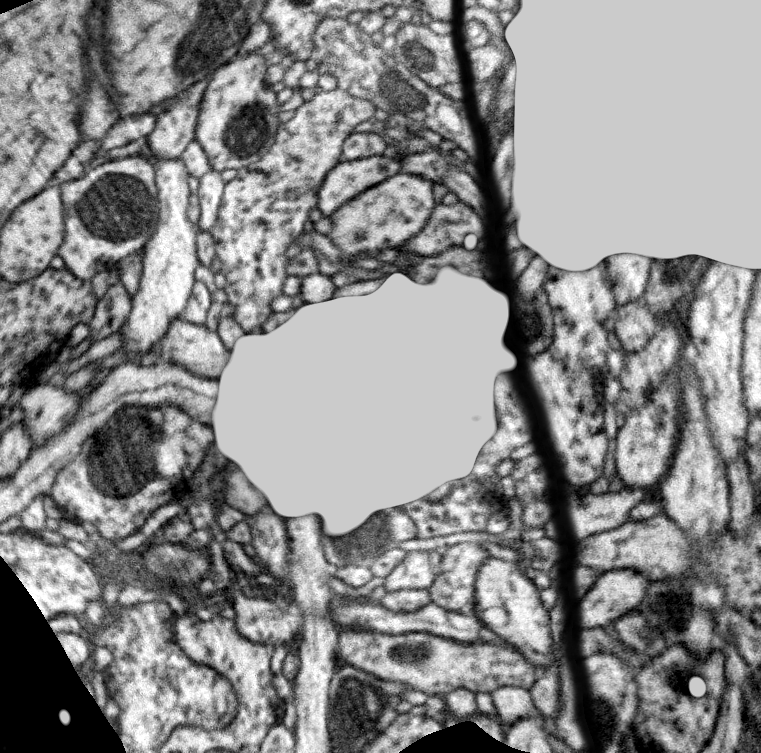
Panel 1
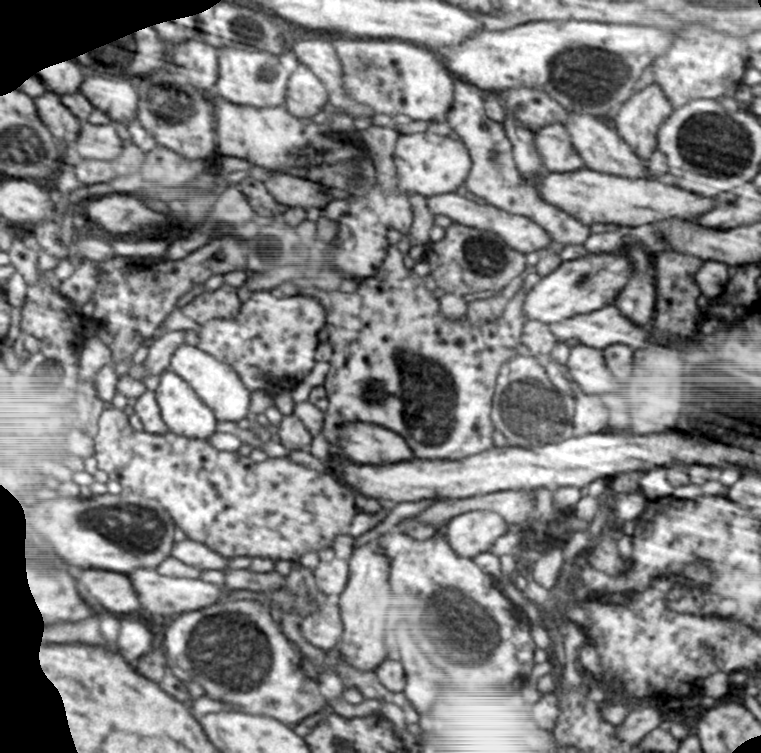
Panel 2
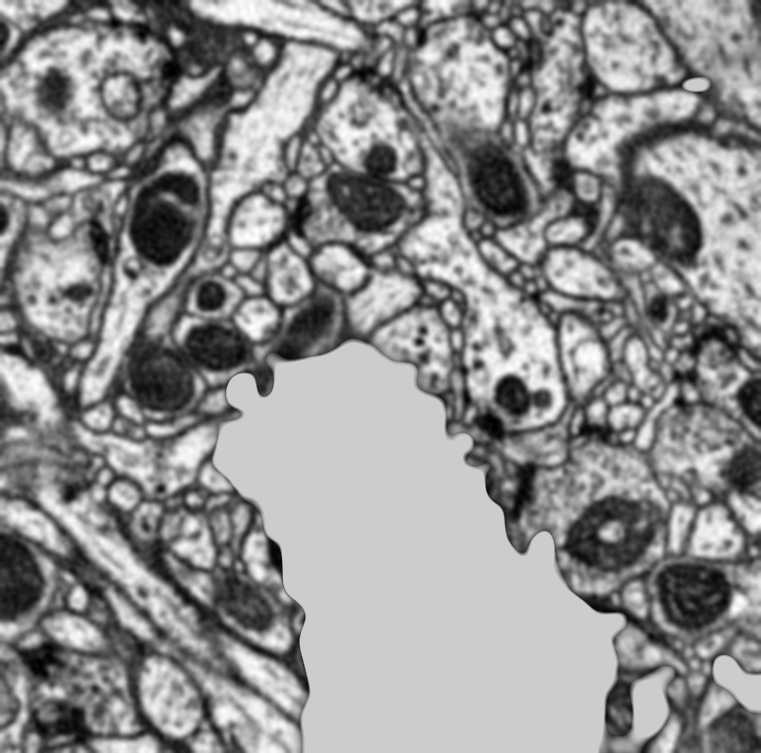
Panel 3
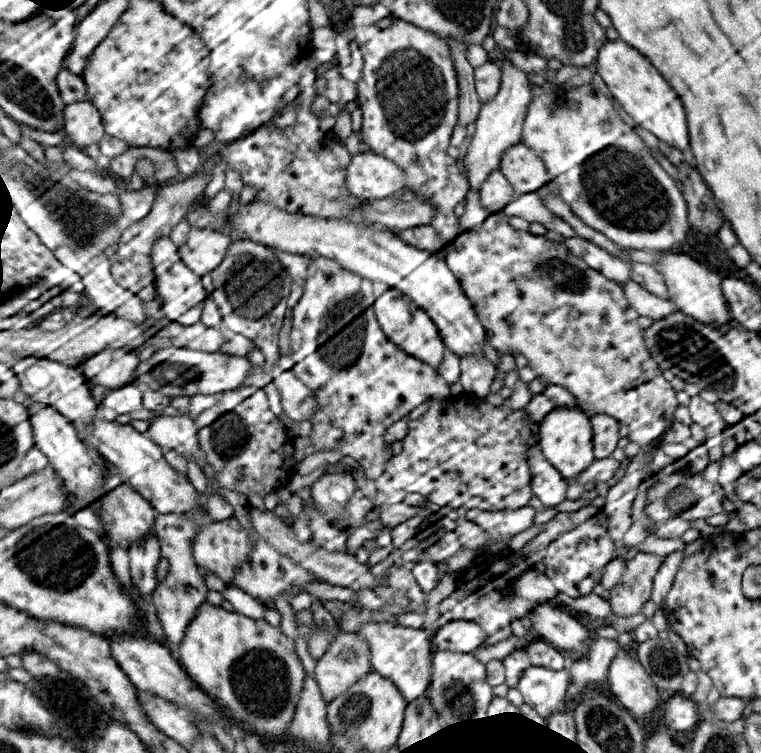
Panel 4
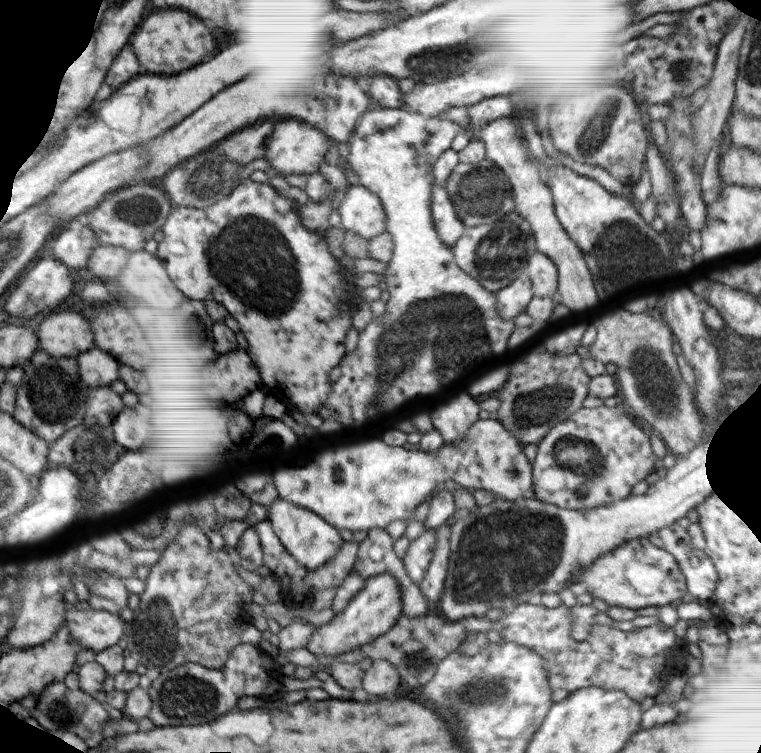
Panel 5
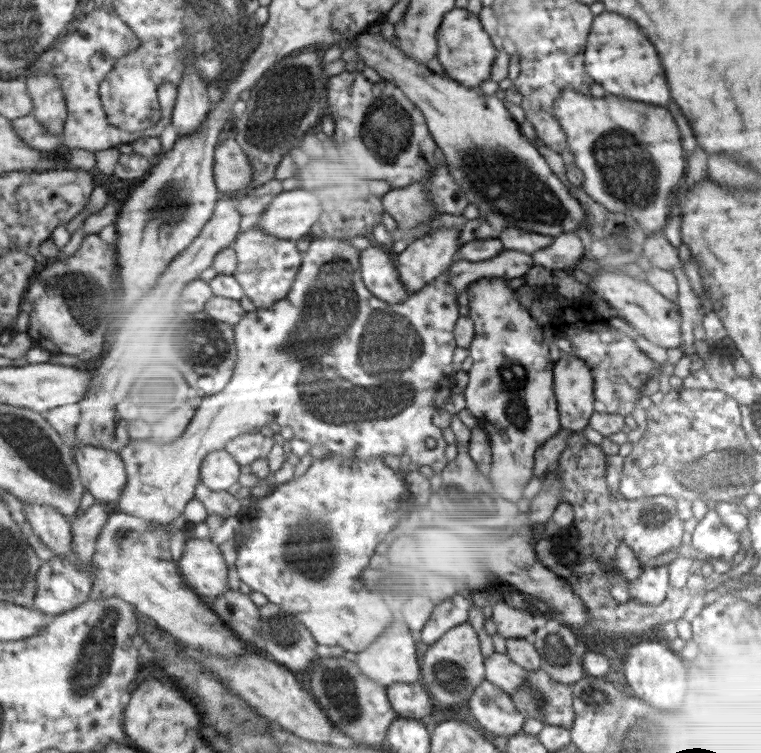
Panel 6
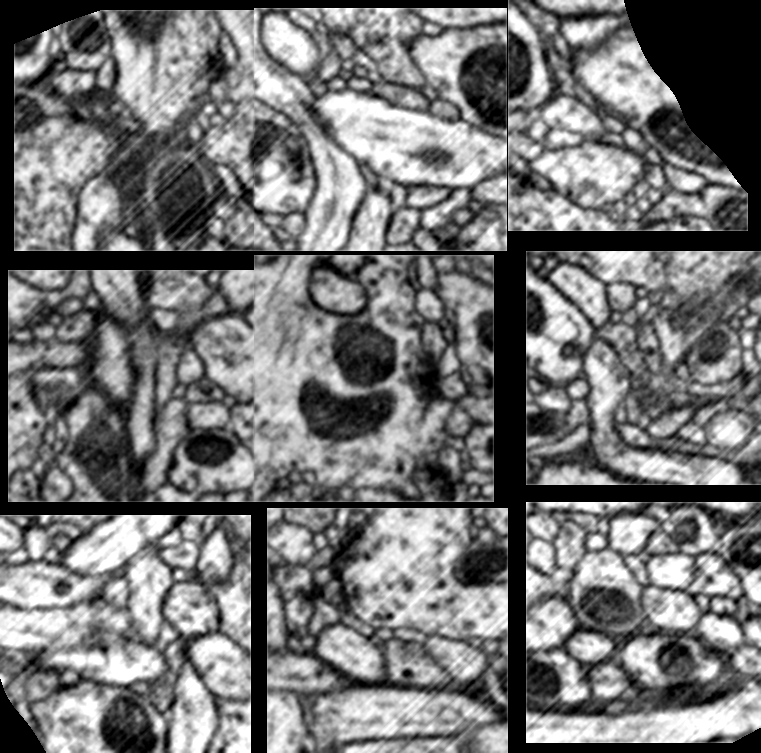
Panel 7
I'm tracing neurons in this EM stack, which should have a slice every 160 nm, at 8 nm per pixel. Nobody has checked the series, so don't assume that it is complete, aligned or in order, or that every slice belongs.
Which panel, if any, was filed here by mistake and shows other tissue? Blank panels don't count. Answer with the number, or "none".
none

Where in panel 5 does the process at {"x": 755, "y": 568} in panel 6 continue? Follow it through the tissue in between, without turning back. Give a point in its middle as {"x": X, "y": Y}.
{"x": 93, "y": 629}

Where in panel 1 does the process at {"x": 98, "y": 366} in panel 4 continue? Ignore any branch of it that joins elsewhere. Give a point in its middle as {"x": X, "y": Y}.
{"x": 430, "y": 619}

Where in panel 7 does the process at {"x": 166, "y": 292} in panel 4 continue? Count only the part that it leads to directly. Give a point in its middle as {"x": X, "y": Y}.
{"x": 214, "y": 415}

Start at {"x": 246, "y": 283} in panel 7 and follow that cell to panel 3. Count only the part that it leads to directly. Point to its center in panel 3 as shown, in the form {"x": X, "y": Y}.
{"x": 257, "y": 222}

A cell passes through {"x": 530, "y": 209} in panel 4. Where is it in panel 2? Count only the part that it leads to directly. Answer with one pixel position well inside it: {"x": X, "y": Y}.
{"x": 241, "y": 578}

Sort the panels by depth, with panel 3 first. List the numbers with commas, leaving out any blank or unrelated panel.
3, 5, 6, 7, 1, 2, 4

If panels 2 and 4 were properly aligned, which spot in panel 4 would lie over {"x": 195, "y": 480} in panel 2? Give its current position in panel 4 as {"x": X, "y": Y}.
{"x": 592, "y": 359}

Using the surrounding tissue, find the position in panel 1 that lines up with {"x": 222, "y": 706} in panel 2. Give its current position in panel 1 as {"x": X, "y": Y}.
{"x": 70, "y": 201}

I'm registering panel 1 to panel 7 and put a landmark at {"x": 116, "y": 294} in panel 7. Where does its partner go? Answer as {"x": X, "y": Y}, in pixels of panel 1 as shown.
{"x": 267, "y": 632}

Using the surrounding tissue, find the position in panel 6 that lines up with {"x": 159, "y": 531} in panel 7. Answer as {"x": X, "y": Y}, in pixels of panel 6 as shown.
{"x": 121, "y": 398}

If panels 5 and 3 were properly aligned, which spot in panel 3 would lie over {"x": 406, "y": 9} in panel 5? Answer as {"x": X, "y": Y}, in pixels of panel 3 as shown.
{"x": 28, "y": 519}

